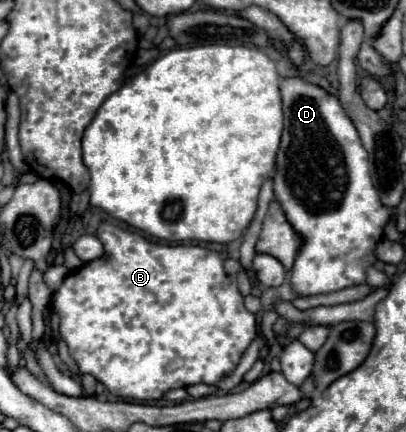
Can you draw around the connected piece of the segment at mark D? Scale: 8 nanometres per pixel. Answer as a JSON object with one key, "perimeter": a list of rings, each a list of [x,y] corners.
{"perimeter":[[[284,77],[280,81],[280,93],[284,103],[284,133],[272,181],[276,201],[280,201],[288,221],[292,221],[292,227],[304,237],[304,249],[300,249],[292,267],[292,287],[298,295],[308,297],[360,285],[366,281],[366,267],[376,261],[374,247],[388,223],[388,209],[380,205],[380,197],[376,197],[376,189],[368,173],[368,153],[338,97],[330,95],[320,85],[304,81],[302,77]]]}

